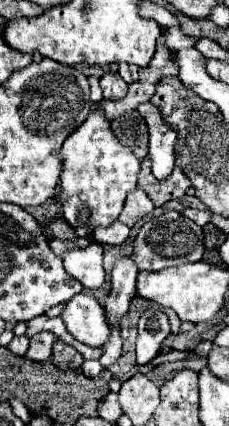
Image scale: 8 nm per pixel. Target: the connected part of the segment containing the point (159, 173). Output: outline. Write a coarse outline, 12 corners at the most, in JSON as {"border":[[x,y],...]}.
{"border":[[150,102],[136,108],[148,124],[152,174],[174,170],[174,130]]}

